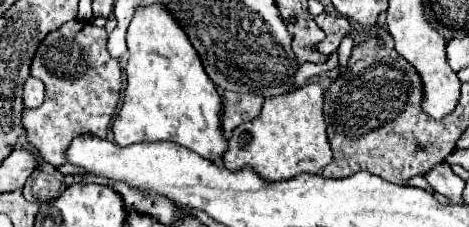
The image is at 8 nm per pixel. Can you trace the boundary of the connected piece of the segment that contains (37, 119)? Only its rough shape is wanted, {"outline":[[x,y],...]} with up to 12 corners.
{"outline":[[71,20],[37,48],[45,102],[27,142],[55,168],[107,136],[121,68],[105,28]]}

